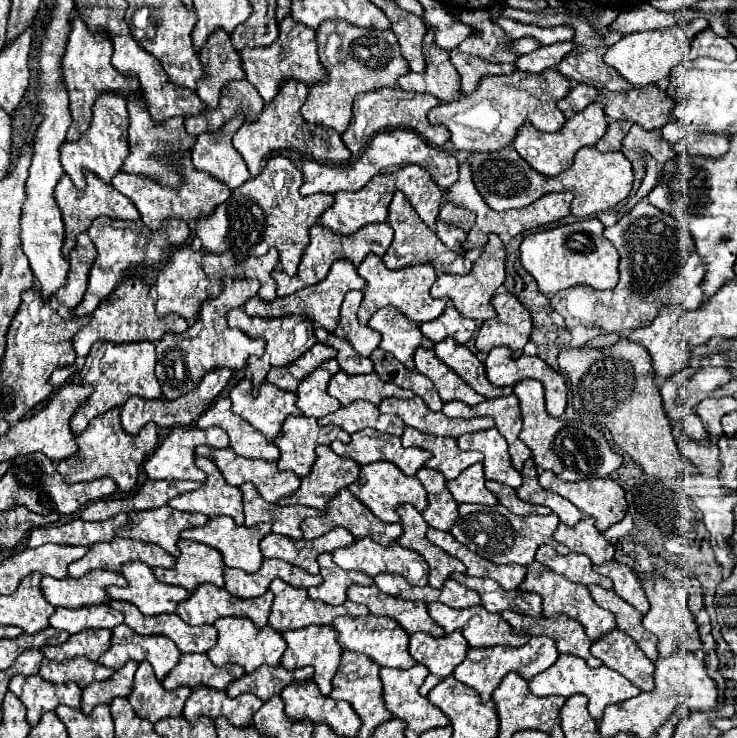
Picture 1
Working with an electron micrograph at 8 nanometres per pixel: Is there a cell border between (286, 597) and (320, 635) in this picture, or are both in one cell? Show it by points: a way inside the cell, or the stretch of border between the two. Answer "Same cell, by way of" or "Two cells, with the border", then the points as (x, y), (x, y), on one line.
Two cells, with the border (283, 635), (285, 632), (288, 632), (289, 630), (298, 630), (312, 625), (333, 626)

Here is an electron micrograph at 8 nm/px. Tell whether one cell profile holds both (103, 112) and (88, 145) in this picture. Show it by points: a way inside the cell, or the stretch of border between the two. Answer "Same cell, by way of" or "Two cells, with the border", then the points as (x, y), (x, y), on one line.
Same cell, by way of (85, 139)

